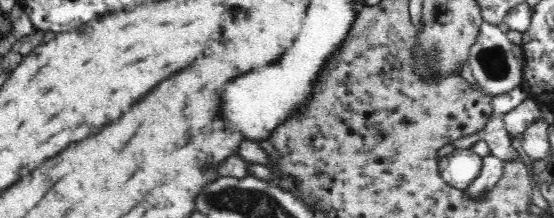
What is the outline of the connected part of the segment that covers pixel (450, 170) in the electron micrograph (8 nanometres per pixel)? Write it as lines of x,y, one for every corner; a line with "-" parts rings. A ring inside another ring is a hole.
471,148
456,149
439,161
439,172
454,188
467,189
483,169
483,158

